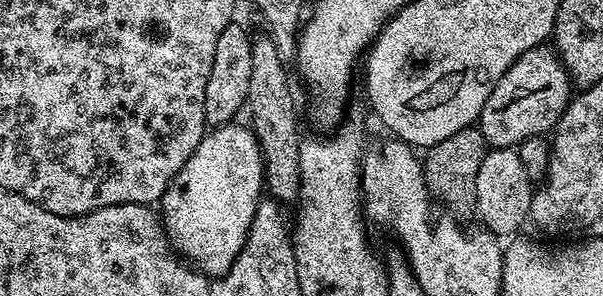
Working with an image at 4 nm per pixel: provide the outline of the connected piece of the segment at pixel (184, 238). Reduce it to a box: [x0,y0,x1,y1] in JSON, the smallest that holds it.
[158,122,264,278]

